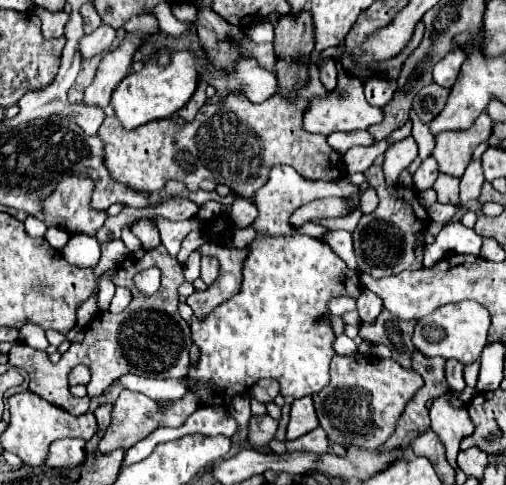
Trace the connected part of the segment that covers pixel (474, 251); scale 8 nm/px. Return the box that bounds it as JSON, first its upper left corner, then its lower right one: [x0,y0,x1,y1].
[424,222,482,268]

